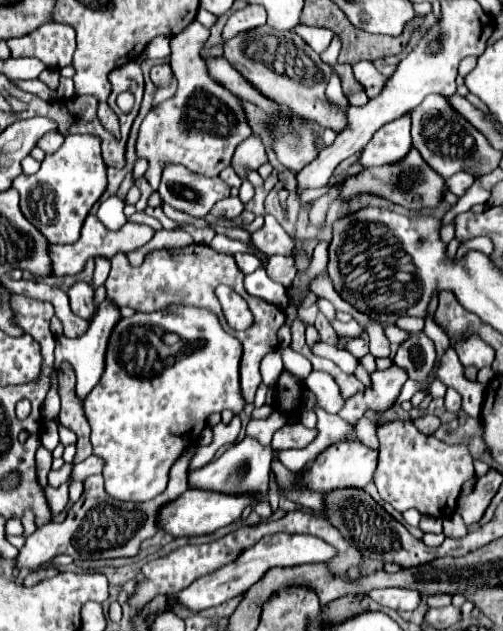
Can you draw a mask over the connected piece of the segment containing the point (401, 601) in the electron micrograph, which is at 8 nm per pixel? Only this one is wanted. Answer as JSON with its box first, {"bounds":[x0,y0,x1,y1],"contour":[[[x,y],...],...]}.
{"bounds":[370,588,420,610],"contour":[[[382,588],[382,590],[370,590],[370,600],[394,608],[394,610],[414,610],[420,604],[420,594],[408,588]]]}

